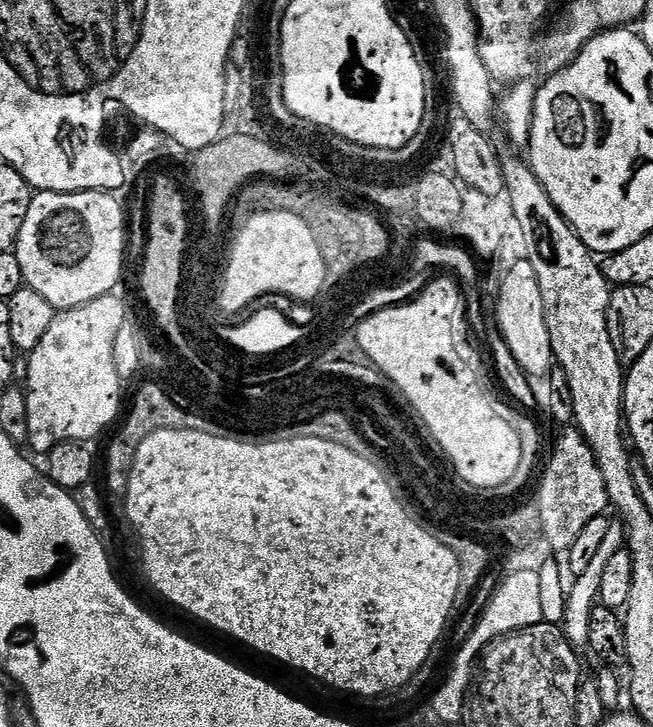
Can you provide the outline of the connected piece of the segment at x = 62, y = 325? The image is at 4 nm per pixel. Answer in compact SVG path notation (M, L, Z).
M116 295L94 298L94 302L86 302L77 308L57 311L42 342L38 342L38 346L27 353L28 448L47 454L54 450L54 446L71 440L92 442L112 423L117 423L121 415L122 381L114 366L114 338L118 338L118 330L122 330L122 326L130 319L130 312L123 298Z

